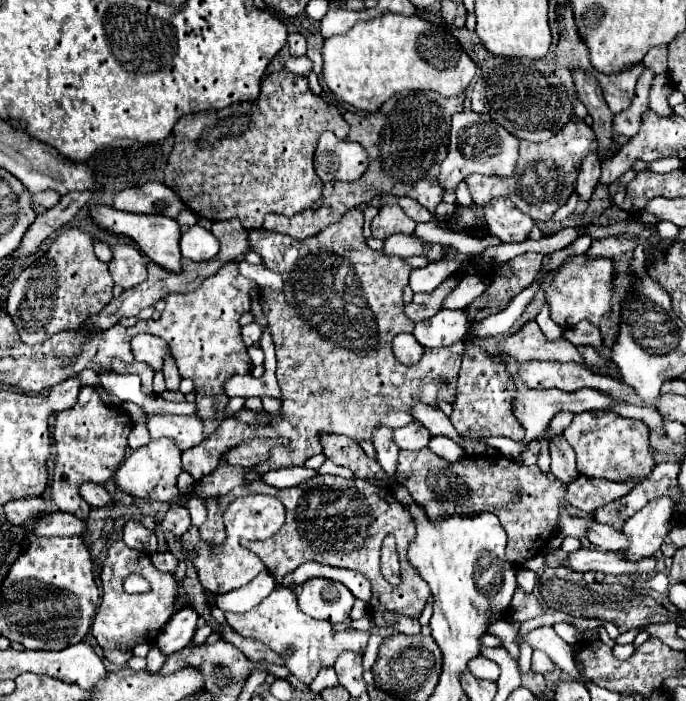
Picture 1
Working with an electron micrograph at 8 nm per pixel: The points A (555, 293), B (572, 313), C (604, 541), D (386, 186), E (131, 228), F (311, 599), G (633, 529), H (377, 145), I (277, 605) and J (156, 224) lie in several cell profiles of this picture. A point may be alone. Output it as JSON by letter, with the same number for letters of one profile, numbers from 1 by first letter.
{"A":1,"B":1,"C":2,"D":3,"E":4,"F":5,"G":6,"H":3,"I":7,"J":4}

